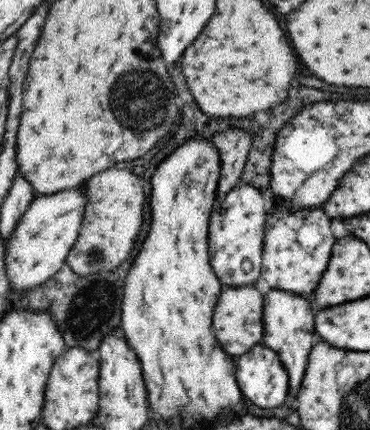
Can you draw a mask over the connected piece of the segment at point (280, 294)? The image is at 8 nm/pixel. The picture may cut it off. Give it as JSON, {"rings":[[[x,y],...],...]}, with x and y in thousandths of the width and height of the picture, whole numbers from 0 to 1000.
{"rings":[[[732,670],[711,688],[711,786],[705,800],[741,814],[759,835],[781,877],[781,914],[786,926],[803,923],[814,905],[814,884],[824,874],[830,856],[830,833],[846,791],[851,791],[851,756],[846,726],[841,726],[841,705],[789,679],[773,674],[743,674]]]}

